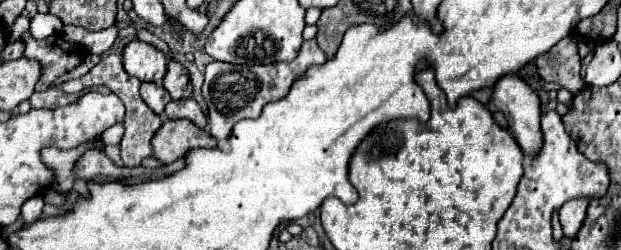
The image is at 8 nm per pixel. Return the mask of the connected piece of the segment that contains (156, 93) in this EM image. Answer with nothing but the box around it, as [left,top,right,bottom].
[140,82,170,112]

